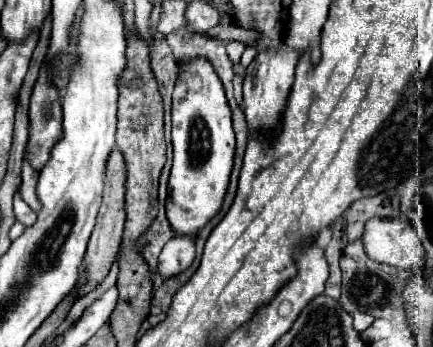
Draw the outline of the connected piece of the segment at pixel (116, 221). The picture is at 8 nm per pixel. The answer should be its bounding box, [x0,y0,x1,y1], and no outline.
[78,148,126,298]

